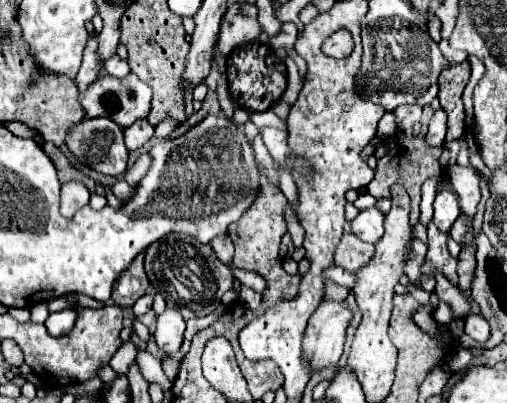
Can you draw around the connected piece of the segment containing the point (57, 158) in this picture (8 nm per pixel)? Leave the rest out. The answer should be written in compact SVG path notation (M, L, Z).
M45 143L43 145L43 151L49 155L49 159L53 161L53 165L55 165L55 169L57 169L57 177L59 177L59 181L61 183L67 183L67 181L81 181L81 183L85 183L85 187L91 191L91 193L95 193L95 183L91 181L91 179L87 179L81 171L77 171L77 169L73 169L71 165L69 165L69 161L67 161L67 157L53 145L53 143Z

